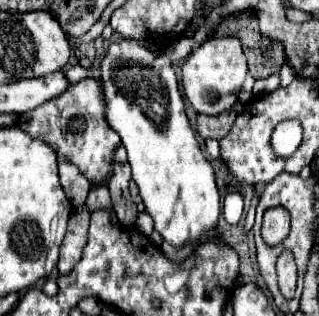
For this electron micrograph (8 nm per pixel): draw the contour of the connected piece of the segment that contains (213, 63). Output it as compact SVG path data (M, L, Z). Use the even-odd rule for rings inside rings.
M232 36L208 38L204 44L192 50L192 54L186 58L182 66L184 94L196 112L220 114L238 100L238 92L242 88L246 72L248 72L248 64L238 38L232 38Z

